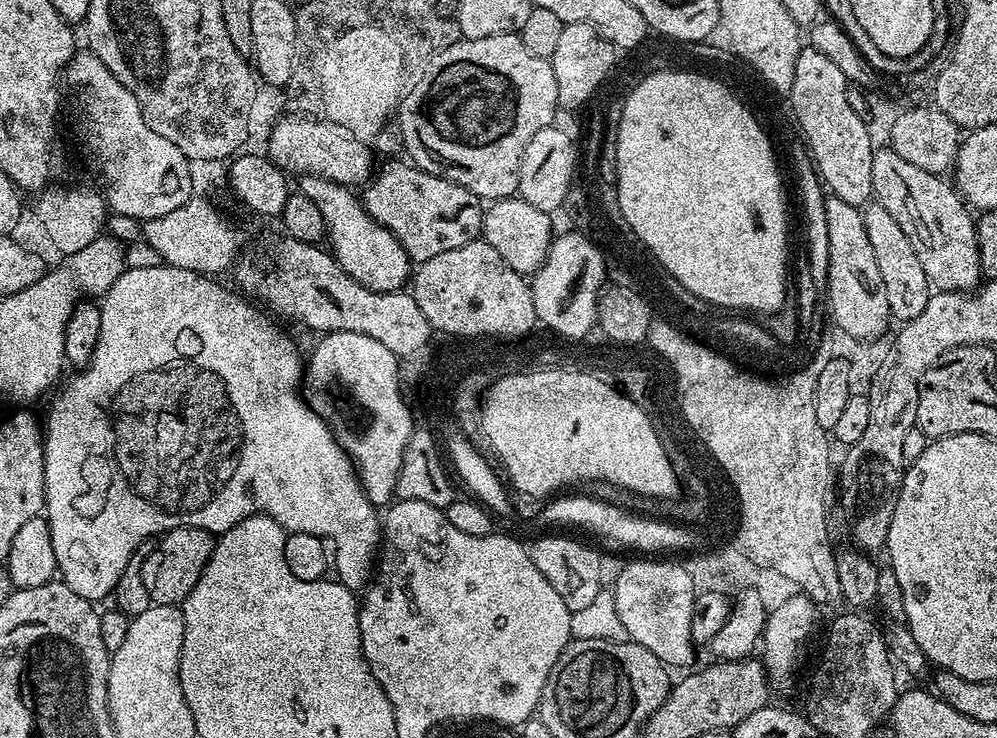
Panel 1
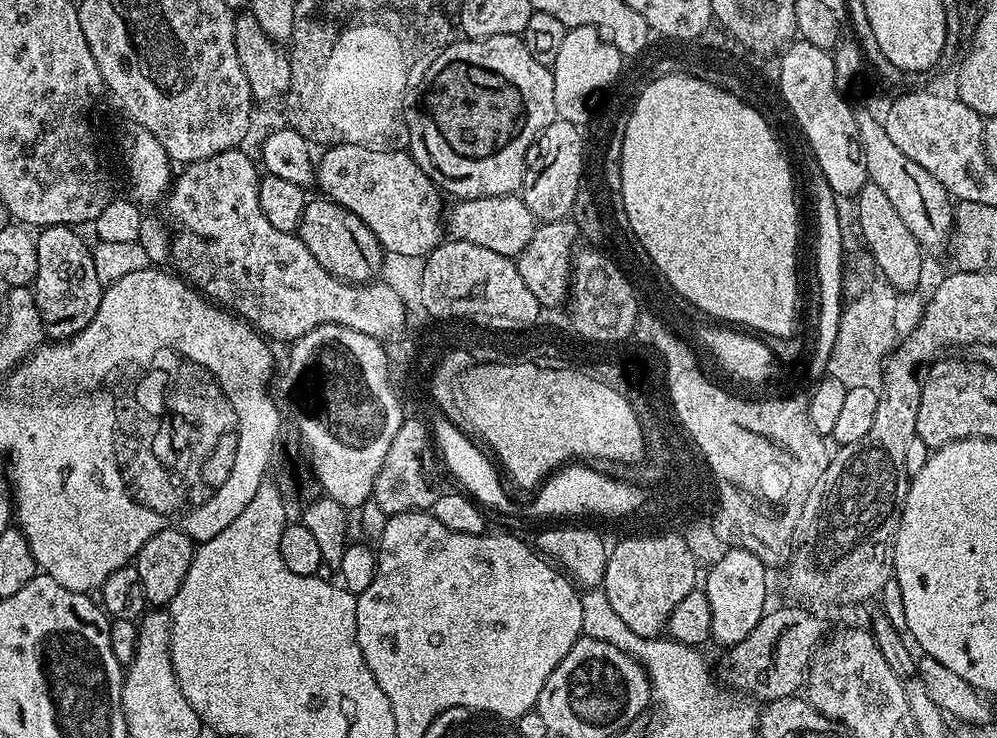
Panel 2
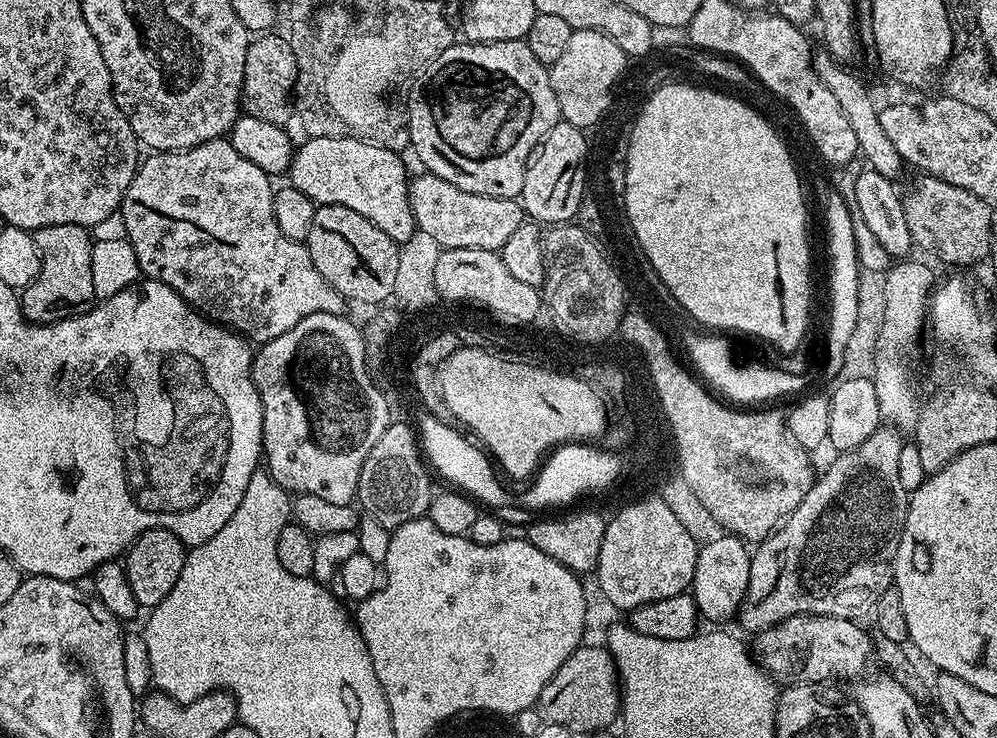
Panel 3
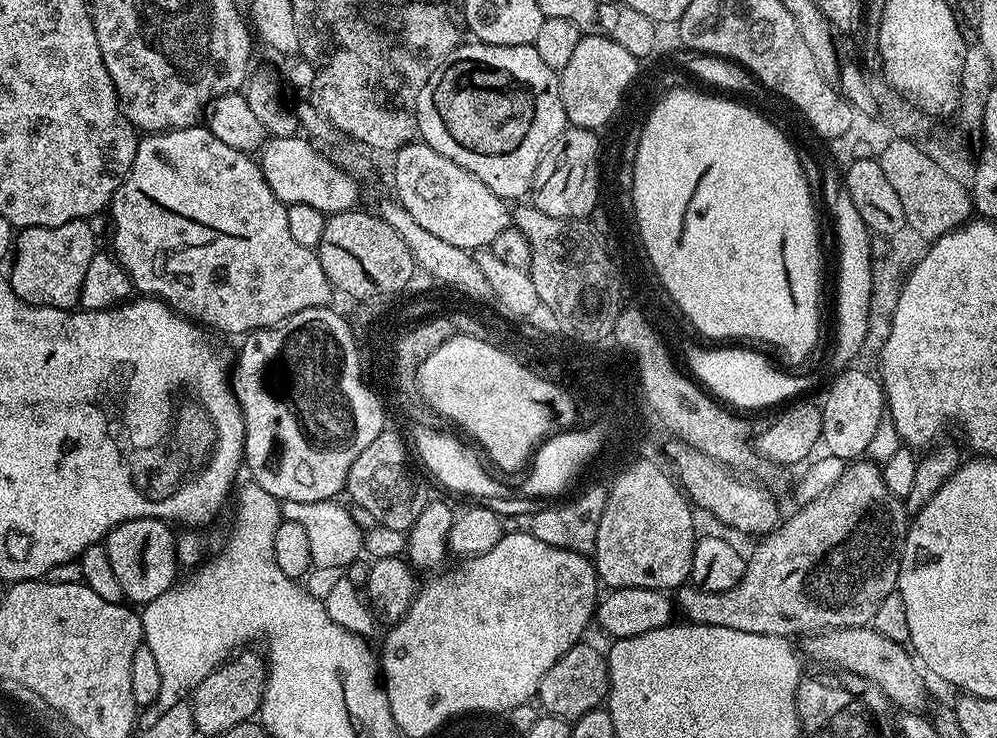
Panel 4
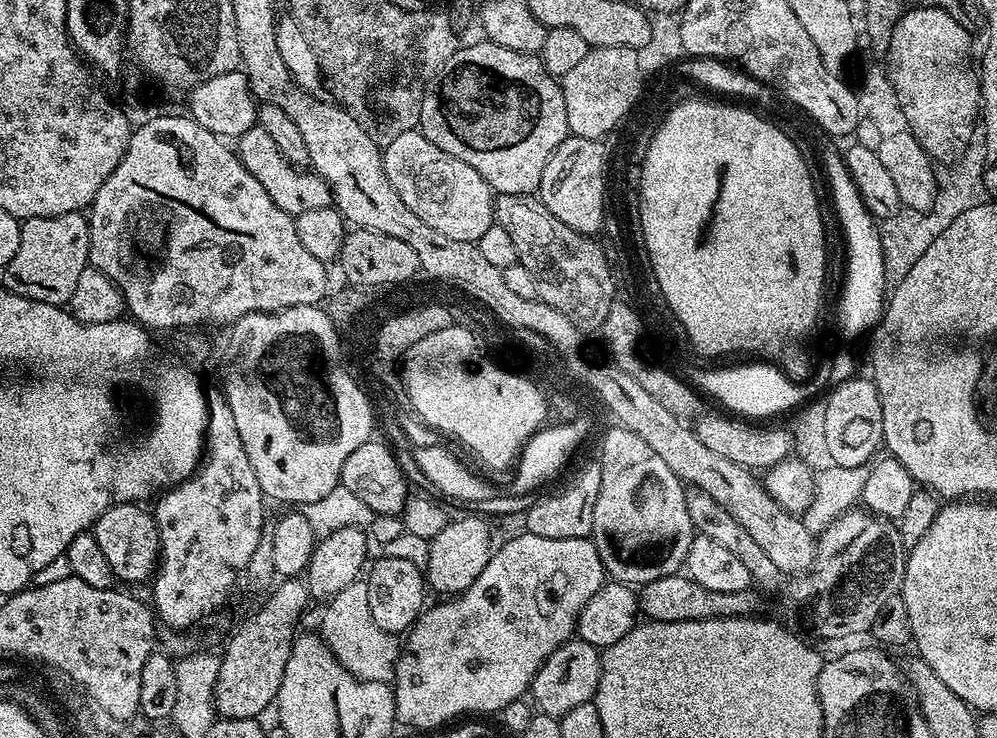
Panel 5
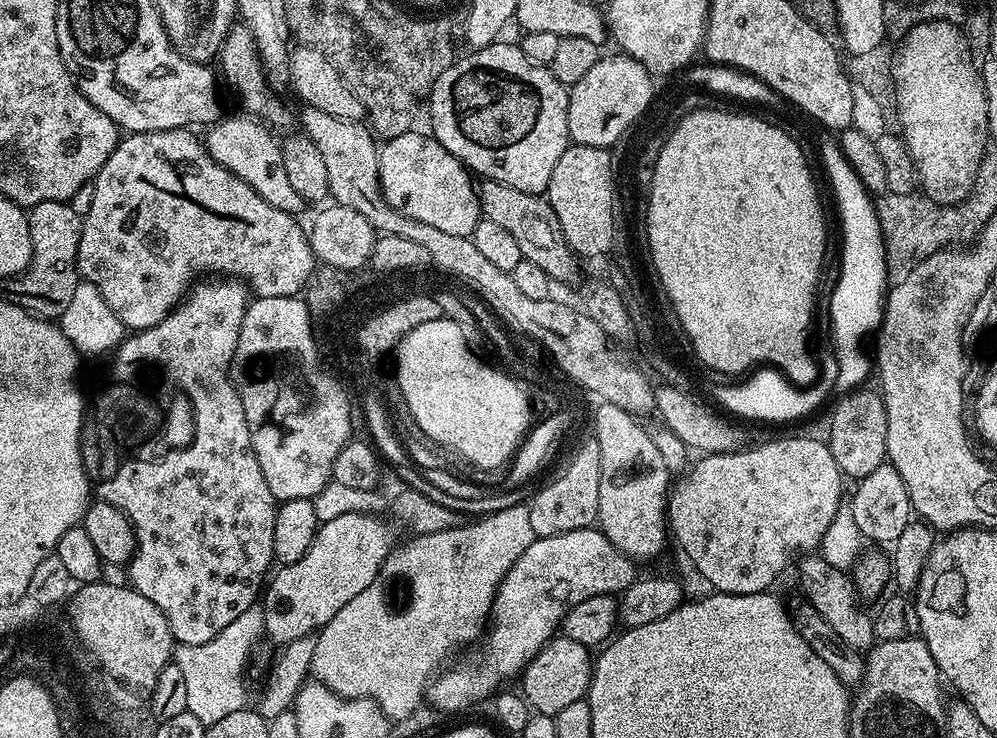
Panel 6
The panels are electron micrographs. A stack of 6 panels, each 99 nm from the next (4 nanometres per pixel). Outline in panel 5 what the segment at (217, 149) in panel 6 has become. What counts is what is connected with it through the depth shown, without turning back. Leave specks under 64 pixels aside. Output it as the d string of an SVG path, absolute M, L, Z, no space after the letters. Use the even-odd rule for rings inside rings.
M259 126L246 130L246 134L238 137L238 155L240 160L262 182L266 194L274 198L274 206L282 206L292 217L302 214L305 208L327 208L333 203L330 186L315 172L311 170L301 170L297 165L292 164L282 156L282 150L274 146L274 141L270 139L270 134Z

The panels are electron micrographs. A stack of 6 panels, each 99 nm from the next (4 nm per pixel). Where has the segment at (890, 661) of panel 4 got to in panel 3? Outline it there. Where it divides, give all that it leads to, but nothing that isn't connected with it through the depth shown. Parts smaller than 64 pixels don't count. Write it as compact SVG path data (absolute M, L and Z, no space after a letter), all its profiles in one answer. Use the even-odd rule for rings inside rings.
M795 616L794 618L786 618L782 622L778 622L774 626L770 626L766 630L755 633L754 640L756 640L756 648L754 644L754 655L761 668L776 681L777 685L787 686L790 684L815 684L817 686L823 685L823 680L828 680L831 676L858 676L863 677L864 671L868 668L868 663L872 664L874 660L873 653L873 637L867 632L864 633L860 629L861 625L855 620L847 620L846 618L834 618L833 616Z

